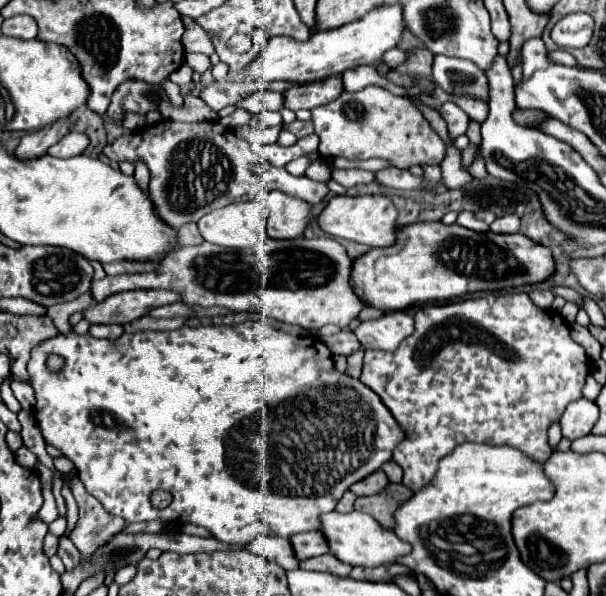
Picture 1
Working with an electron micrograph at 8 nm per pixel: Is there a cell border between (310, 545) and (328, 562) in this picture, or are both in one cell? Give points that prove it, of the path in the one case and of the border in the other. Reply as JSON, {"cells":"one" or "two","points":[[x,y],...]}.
{"cells":"two","points":[[299,562],[305,561],[306,559],[311,559],[312,557],[322,556],[329,552]]}

